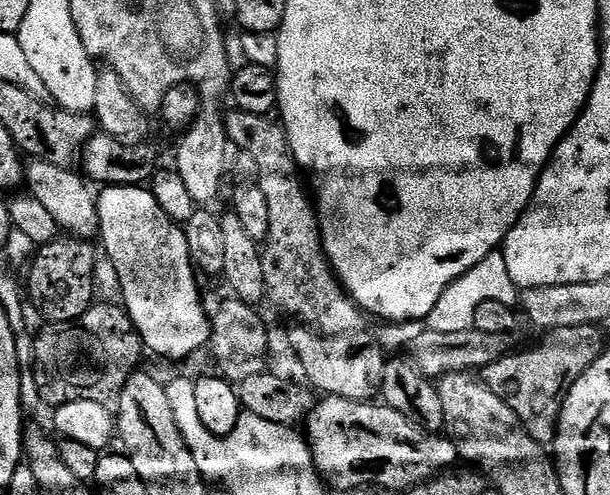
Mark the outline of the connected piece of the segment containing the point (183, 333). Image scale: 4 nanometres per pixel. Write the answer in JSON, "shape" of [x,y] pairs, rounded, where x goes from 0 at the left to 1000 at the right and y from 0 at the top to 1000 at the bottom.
{"shape":[[[179,374],[170,380],[172,386],[157,396],[159,428],[162,430],[162,485],[172,497],[172,515],[185,529],[185,547],[192,554],[192,564],[198,570],[198,604],[205,630],[215,640],[215,648],[221,657],[221,665],[231,675],[231,691],[239,703],[244,701],[252,709],[251,717],[262,721],[266,727],[292,725],[302,729],[310,717],[320,713],[328,701],[338,699],[343,691],[343,663],[346,659],[344,638],[336,636],[336,620],[330,614],[330,588],[323,582],[323,564],[316,558],[320,549],[320,533],[316,521],[310,515],[310,497],[307,495],[307,479],[303,477],[302,457],[287,451],[274,438],[274,430],[267,430],[267,422],[261,414],[261,406],[254,406],[249,384],[231,380],[231,374]]]}

